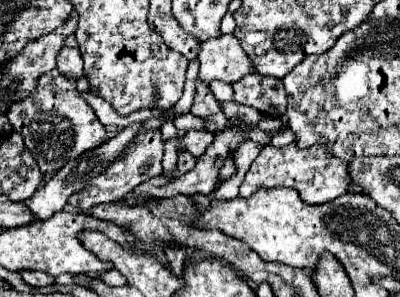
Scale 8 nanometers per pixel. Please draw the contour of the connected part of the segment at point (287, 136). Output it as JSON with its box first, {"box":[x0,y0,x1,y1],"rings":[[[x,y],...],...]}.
{"box":[271,128,295,148],"rings":[[[285,128],[283,132],[279,132],[279,134],[275,134],[275,136],[271,138],[271,144],[273,144],[273,146],[279,146],[279,148],[283,148],[283,146],[287,146],[287,144],[291,144],[291,142],[295,142],[295,134],[293,134],[289,128]]]}

